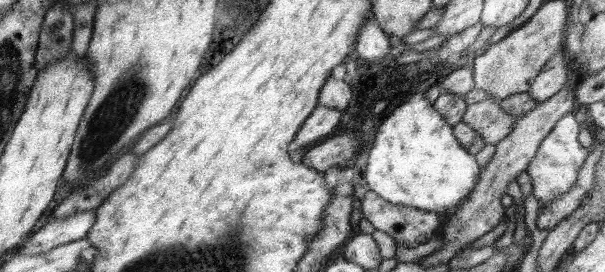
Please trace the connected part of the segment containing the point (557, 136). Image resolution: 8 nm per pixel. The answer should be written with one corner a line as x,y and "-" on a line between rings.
575,111
566,113
562,120
554,125
554,129
540,142
536,155
530,160
527,167
532,183
532,195
536,197
539,205
547,205
552,200
564,195
575,186
580,178
579,171
589,154
588,148
578,142
580,123
575,119

